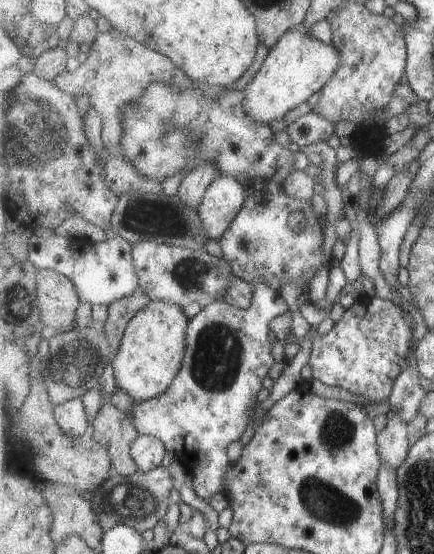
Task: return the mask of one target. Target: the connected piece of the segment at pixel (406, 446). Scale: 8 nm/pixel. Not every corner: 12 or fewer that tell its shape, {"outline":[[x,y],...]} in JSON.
{"outline":[[388,410],[378,435],[381,459],[397,470],[411,449],[408,423]]}

